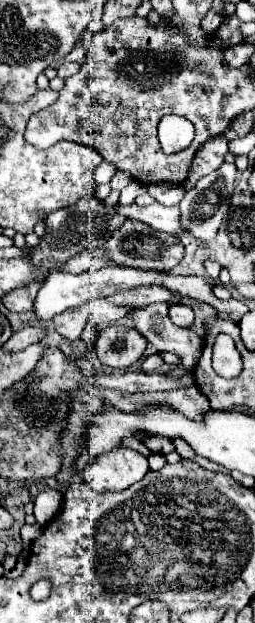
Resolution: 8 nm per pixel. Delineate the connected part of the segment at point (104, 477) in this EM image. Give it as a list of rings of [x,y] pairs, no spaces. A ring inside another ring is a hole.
[[[117,448],[93,458],[83,472],[83,480],[99,494],[121,492],[139,482],[149,472],[147,458],[129,448]]]

